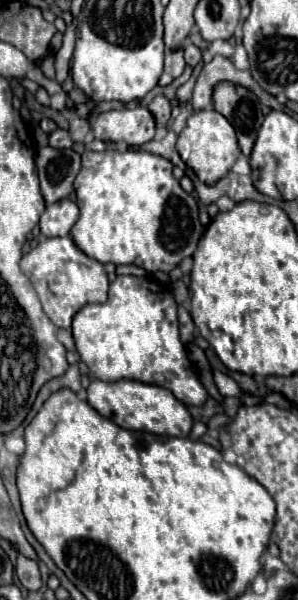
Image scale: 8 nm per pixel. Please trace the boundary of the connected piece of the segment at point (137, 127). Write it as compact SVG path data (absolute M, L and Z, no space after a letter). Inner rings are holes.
M145 107L99 113L91 123L93 137L99 141L125 143L139 147L155 137L155 119Z

